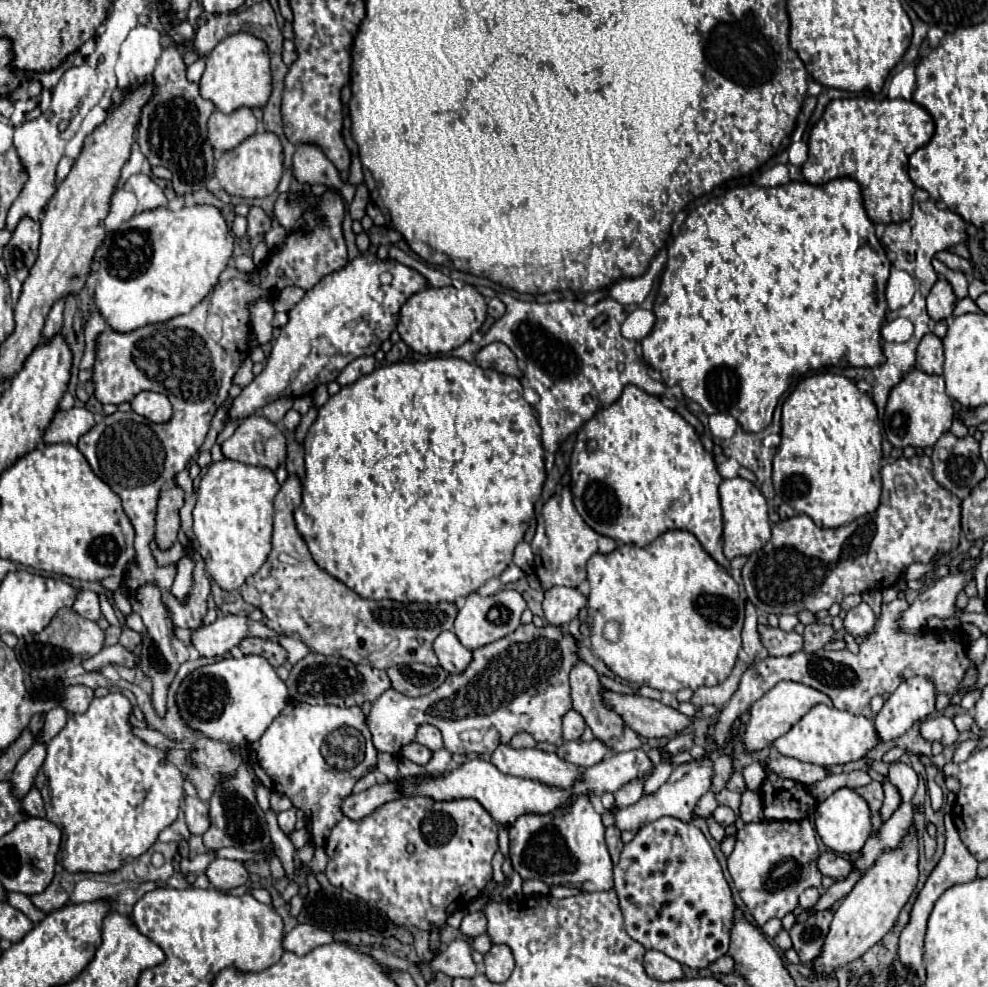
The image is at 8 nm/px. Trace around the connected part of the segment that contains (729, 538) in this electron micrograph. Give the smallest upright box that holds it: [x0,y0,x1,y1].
[720,476,770,560]

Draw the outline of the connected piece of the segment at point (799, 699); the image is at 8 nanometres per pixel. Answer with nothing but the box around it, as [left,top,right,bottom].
[742,682,832,754]

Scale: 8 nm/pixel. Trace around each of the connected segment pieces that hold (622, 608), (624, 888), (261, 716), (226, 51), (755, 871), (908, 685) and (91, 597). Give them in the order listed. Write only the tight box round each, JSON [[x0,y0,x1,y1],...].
[[588,530,746,692],[614,818,736,970],[176,656,286,746],[200,32,272,114],[728,820,822,926],[874,676,936,742],[72,590,102,622]]

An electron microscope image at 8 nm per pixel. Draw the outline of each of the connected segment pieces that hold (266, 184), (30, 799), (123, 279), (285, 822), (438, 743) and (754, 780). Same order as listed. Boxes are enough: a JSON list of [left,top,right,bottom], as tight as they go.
[[216,130,282,198],[22,788,46,818],[96,204,234,332],[278,810,296,832],[416,726,444,752],[744,764,766,800]]

